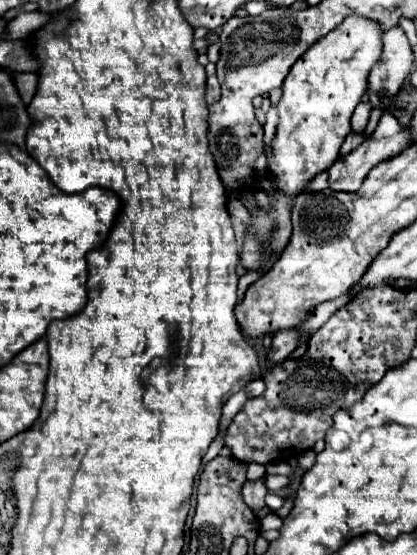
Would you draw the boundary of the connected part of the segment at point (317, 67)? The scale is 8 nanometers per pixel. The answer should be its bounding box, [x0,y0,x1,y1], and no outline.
[241,17,383,271]

